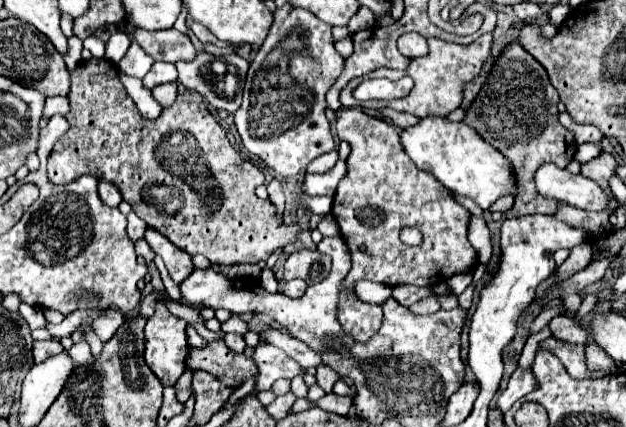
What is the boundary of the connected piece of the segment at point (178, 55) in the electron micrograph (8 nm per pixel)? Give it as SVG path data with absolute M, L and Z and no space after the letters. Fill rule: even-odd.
M137 29L135 39L155 61L175 63L179 59L191 61L195 57L195 47L191 39L177 29L167 29L167 31Z

